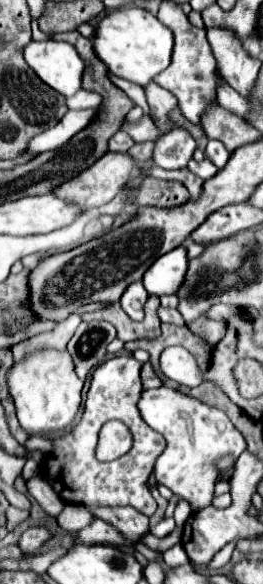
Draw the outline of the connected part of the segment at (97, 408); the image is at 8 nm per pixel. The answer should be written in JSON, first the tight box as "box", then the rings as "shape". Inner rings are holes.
{"box":[43,355,165,515],"shape":[[[119,355],[109,361],[103,361],[97,365],[91,377],[91,387],[87,391],[85,409],[81,421],[73,427],[71,433],[53,439],[53,451],[43,461],[43,471],[51,471],[51,483],[55,481],[55,489],[67,503],[79,503],[87,507],[117,507],[117,505],[129,505],[145,515],[153,515],[157,509],[155,499],[149,493],[147,481],[155,467],[155,459],[165,449],[165,439],[153,431],[147,423],[143,423],[137,401],[141,395],[141,379],[139,379],[141,363],[137,363],[131,355]],[[117,419],[123,421],[131,435],[133,435],[133,447],[119,457],[117,461],[101,463],[95,459],[95,447],[97,447],[97,435],[99,429],[109,421]],[[53,467],[53,469],[47,469]],[[67,489],[71,495],[67,495]]]}

